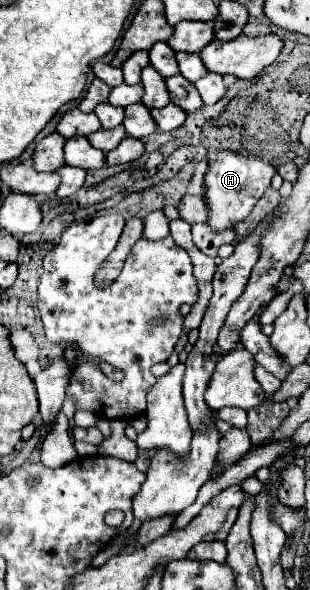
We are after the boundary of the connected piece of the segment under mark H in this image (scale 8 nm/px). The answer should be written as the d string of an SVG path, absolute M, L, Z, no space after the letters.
M221 152L215 164L205 174L205 200L209 204L209 226L213 230L227 230L235 222L249 216L257 200L263 196L265 188L271 184L275 168L259 158L241 156L235 152Z

